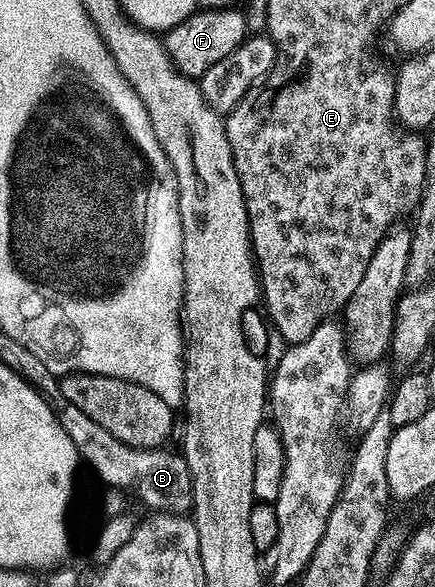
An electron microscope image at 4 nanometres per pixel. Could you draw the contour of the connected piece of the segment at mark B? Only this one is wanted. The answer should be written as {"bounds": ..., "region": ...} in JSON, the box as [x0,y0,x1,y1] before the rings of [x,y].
{"bounds":[59,402,193,513],"region":[[[62,402],[59,418],[67,437],[71,437],[71,445],[75,445],[78,456],[89,462],[89,467],[104,482],[104,486],[124,488],[125,475],[137,475],[137,495],[153,507],[157,513],[185,513],[193,505],[193,486],[191,473],[187,469],[185,456],[176,450],[165,451],[161,447],[132,447],[107,433],[103,425],[95,425],[83,409],[75,409],[75,405]]]}

